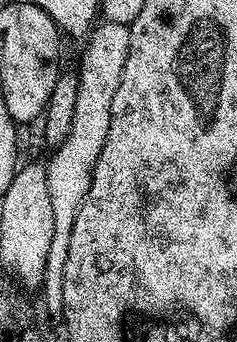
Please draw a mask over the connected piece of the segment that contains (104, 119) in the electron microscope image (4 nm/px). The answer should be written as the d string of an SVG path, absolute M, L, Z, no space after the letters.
M102 20L88 34L85 43L81 70L76 70L75 73L79 95L75 95L75 117L71 131L65 142L52 150L53 158L45 165L47 191L51 193L51 211L55 211L55 239L51 239L51 251L47 255L43 294L45 293L45 309L53 315L60 314L63 303L63 263L67 263L71 227L75 223L79 203L83 203L83 195L87 195L87 187L91 187L93 168L99 159L99 151L103 151L107 127L111 127L111 99L115 99L115 91L123 75L123 63L127 63L129 26Z

